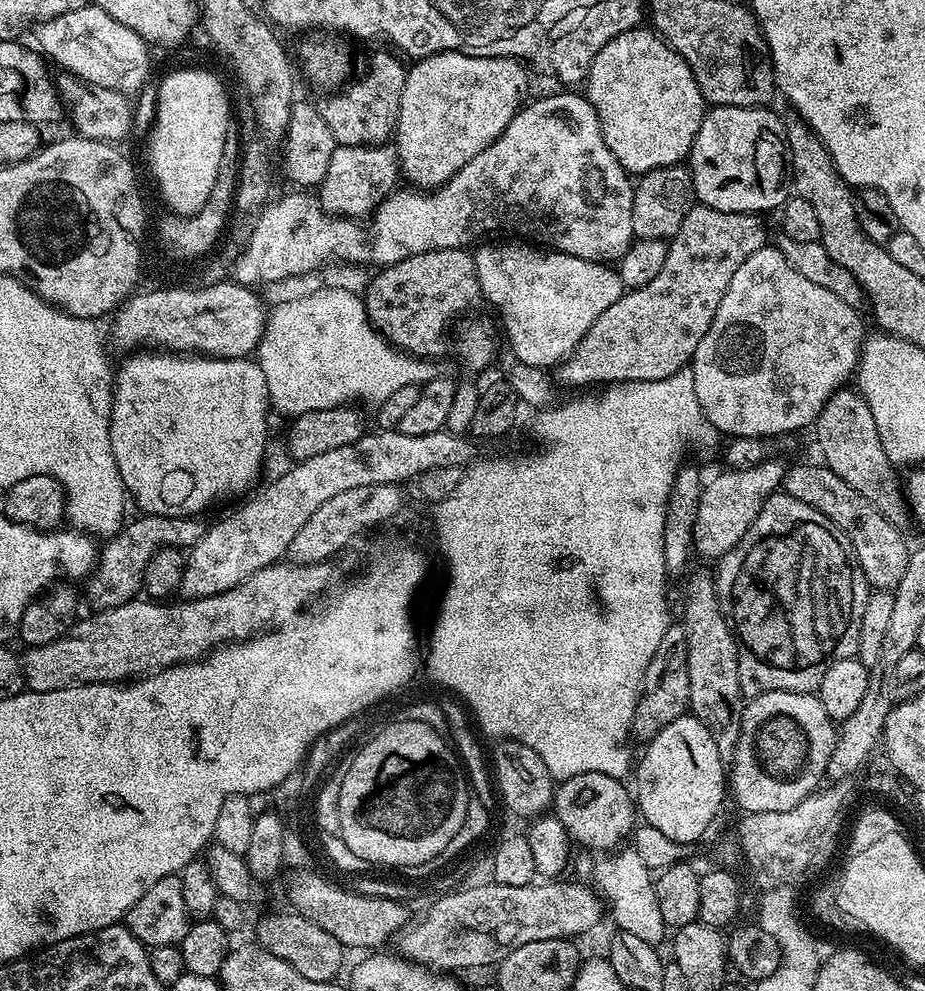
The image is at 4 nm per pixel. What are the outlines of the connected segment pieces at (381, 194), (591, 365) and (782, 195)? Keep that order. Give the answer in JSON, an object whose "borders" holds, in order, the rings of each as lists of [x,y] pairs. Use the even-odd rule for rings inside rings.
{"borders":[[[[385,142],[375,146],[341,144],[336,147],[334,154],[330,154],[326,178],[322,178],[322,182],[318,185],[320,206],[329,216],[371,217],[376,211],[376,205],[381,204],[397,187],[396,179],[399,181],[401,176],[400,159],[391,143]]],[[[666,262],[662,266],[661,273],[653,281],[648,282],[646,286],[625,292],[596,318],[571,354],[555,367],[555,381],[562,386],[563,384],[602,386],[626,381],[660,381],[676,373],[691,361],[698,342],[705,336],[715,313],[708,312],[708,304],[700,304],[700,300],[676,300],[676,296],[668,292],[668,263]]],[[[712,106],[702,118],[702,126],[688,153],[686,167],[692,173],[692,191],[699,203],[726,214],[775,213],[790,195],[790,157],[786,143],[786,128],[771,112],[771,107]]]]}

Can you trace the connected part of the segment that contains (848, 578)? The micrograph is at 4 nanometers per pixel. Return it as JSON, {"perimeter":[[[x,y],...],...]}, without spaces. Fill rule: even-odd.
{"perimeter":[[[777,490],[771,496],[766,498],[762,510],[758,510],[758,518],[746,530],[746,534],[738,542],[736,548],[729,552],[730,560],[736,560],[736,564],[748,564],[748,580],[742,581],[741,584],[731,585],[732,605],[727,605],[726,612],[730,617],[732,634],[736,637],[736,649],[738,650],[738,678],[740,679],[740,691],[745,697],[751,698],[760,696],[764,692],[810,692],[815,693],[820,687],[822,678],[834,662],[850,660],[856,656],[858,650],[858,629],[862,626],[862,610],[866,610],[866,598],[870,591],[868,579],[862,574],[862,570],[856,561],[856,555],[848,547],[848,539],[843,532],[836,529],[814,506],[806,506],[806,502],[798,502],[790,493]],[[756,550],[758,550],[758,562],[744,562],[744,556],[750,556],[746,560],[756,560]]]}

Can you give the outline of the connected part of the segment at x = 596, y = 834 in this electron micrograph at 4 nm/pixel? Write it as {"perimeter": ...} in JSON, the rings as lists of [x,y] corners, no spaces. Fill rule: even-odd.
{"perimeter":[[[597,772],[574,774],[569,780],[559,781],[552,798],[552,808],[575,843],[577,840],[588,848],[616,850],[627,841],[624,839],[631,834],[636,820],[638,824],[638,809],[629,785],[627,788],[624,783],[623,779]]]}

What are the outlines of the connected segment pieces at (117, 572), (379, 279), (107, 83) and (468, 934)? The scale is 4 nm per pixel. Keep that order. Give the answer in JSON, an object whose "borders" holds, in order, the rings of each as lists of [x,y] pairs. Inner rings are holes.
{"borders":[[[[137,515],[137,520],[129,519],[114,536],[107,537],[108,544],[99,551],[96,566],[87,577],[88,600],[93,609],[103,610],[122,606],[137,599],[144,583],[144,571],[157,548],[178,548],[191,550],[206,531],[199,515],[195,516],[149,516]]],[[[463,248],[414,254],[377,272],[372,285],[362,292],[372,325],[393,347],[415,357],[439,355],[444,327],[482,296],[473,255]]],[[[95,3],[41,21],[35,28],[39,51],[95,88],[114,89],[129,95],[140,89],[148,78],[151,51],[148,42]]],[[[533,882],[526,886],[487,883],[476,884],[473,888],[461,887],[433,899],[432,909],[417,924],[416,921],[409,923],[408,927],[395,937],[395,951],[405,960],[411,960],[413,964],[420,964],[423,968],[430,968],[441,974],[460,974],[463,968],[491,969],[504,960],[506,954],[518,950],[518,946],[526,946],[526,942],[577,938],[576,936],[582,935],[583,932],[590,931],[606,916],[605,901],[587,883]]]]}

